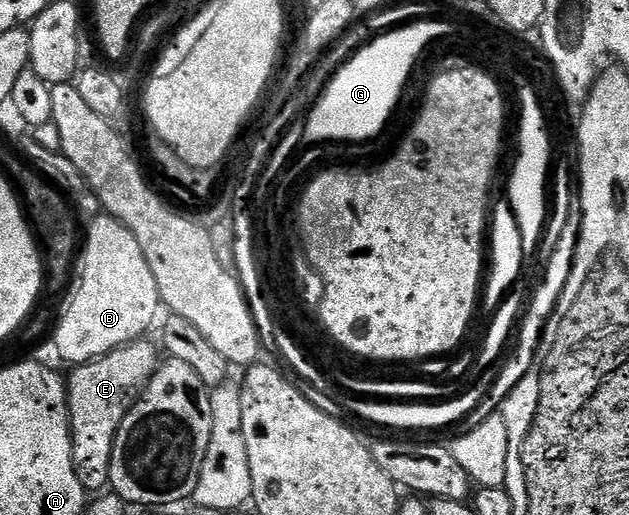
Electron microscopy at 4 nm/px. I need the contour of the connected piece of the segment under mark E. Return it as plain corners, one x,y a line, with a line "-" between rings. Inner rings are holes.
142,336
97,358
93,362
74,365
67,374
69,391
69,427
73,433
73,459
75,476
86,492
106,489
111,476
111,456
115,448
115,436
127,416
127,412
141,399
151,376
159,365
159,346

